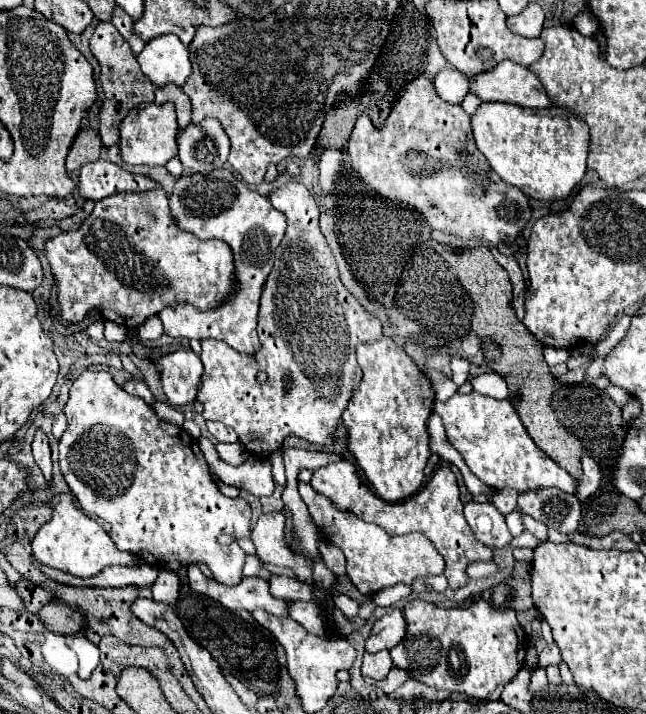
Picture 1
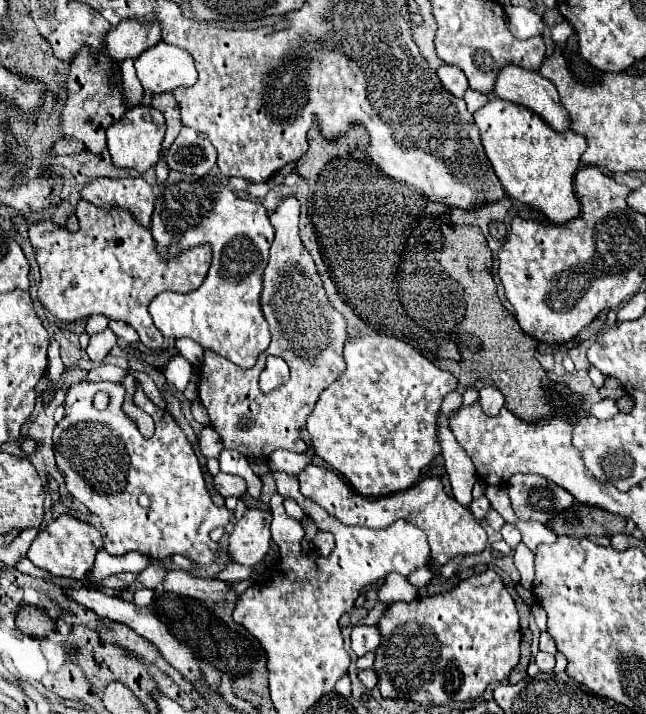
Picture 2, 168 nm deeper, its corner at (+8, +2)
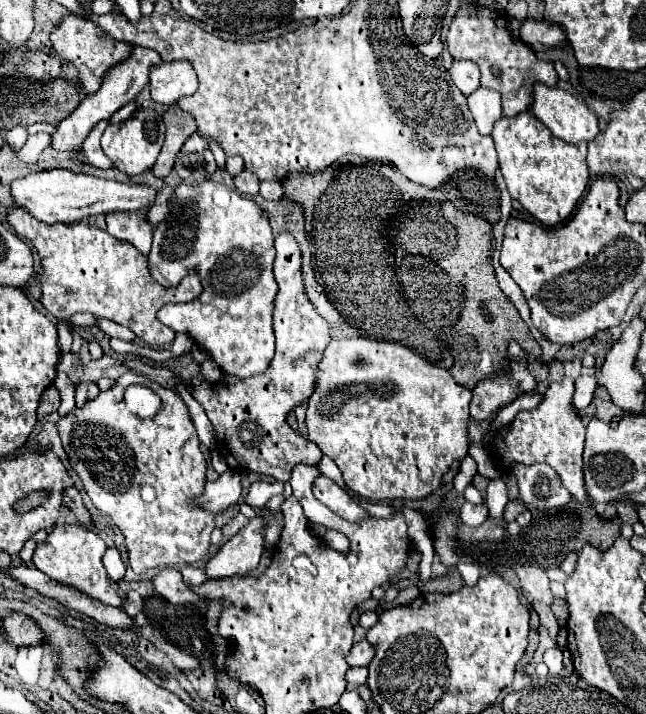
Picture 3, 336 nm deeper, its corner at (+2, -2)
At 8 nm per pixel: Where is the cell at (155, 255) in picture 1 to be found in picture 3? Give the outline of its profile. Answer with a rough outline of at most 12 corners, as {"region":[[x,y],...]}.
{"region":[[25,208],[11,228],[41,258],[41,304],[89,312],[165,346],[165,304],[201,280],[153,282],[147,258],[89,224],[45,224]]}

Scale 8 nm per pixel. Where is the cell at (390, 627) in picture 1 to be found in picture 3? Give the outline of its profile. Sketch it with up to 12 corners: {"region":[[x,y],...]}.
{"region":[[357,642],[345,656],[349,666],[369,666],[373,646]]}

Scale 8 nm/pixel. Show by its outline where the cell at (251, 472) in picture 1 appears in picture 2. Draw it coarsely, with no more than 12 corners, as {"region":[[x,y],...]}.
{"region":[[219,472],[215,490],[227,496],[243,496],[247,482],[241,476]]}

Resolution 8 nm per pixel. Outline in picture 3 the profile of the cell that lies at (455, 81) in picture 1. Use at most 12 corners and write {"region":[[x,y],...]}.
{"region":[[455,60],[451,78],[465,96],[479,88],[479,66]]}

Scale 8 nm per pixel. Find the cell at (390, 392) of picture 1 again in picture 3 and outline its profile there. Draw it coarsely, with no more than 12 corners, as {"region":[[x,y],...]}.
{"region":[[331,338],[307,440],[365,500],[421,500],[471,390],[403,344]]}

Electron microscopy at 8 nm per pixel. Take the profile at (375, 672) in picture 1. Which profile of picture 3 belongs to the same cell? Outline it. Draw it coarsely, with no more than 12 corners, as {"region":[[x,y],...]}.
{"region":[[349,668],[347,684],[353,686],[367,682],[367,668]]}

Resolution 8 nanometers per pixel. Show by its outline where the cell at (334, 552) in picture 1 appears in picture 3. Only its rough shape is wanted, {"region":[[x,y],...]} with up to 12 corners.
{"region":[[335,530],[325,532],[325,542],[349,552],[349,540]]}

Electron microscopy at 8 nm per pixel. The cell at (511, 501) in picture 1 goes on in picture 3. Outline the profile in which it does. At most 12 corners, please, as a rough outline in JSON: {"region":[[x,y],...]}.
{"region":[[485,504],[461,506],[461,520],[479,526],[487,518]]}

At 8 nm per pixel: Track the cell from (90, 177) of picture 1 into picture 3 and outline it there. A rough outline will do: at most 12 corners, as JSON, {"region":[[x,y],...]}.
{"region":[[145,210],[107,214],[107,232],[149,254]]}

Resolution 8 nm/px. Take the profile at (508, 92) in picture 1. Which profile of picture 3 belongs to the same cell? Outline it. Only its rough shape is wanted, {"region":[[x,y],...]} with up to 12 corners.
{"region":[[535,84],[533,114],[569,144],[599,134],[597,116],[561,88]]}

